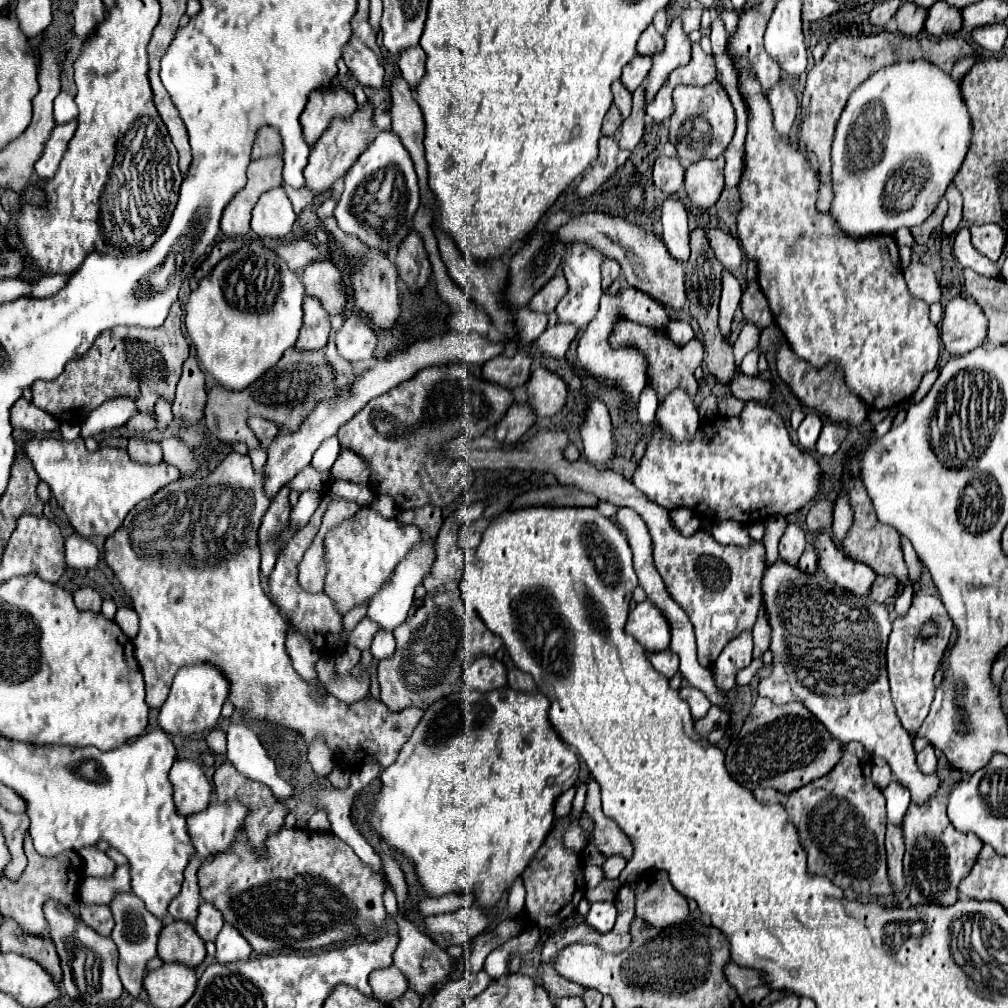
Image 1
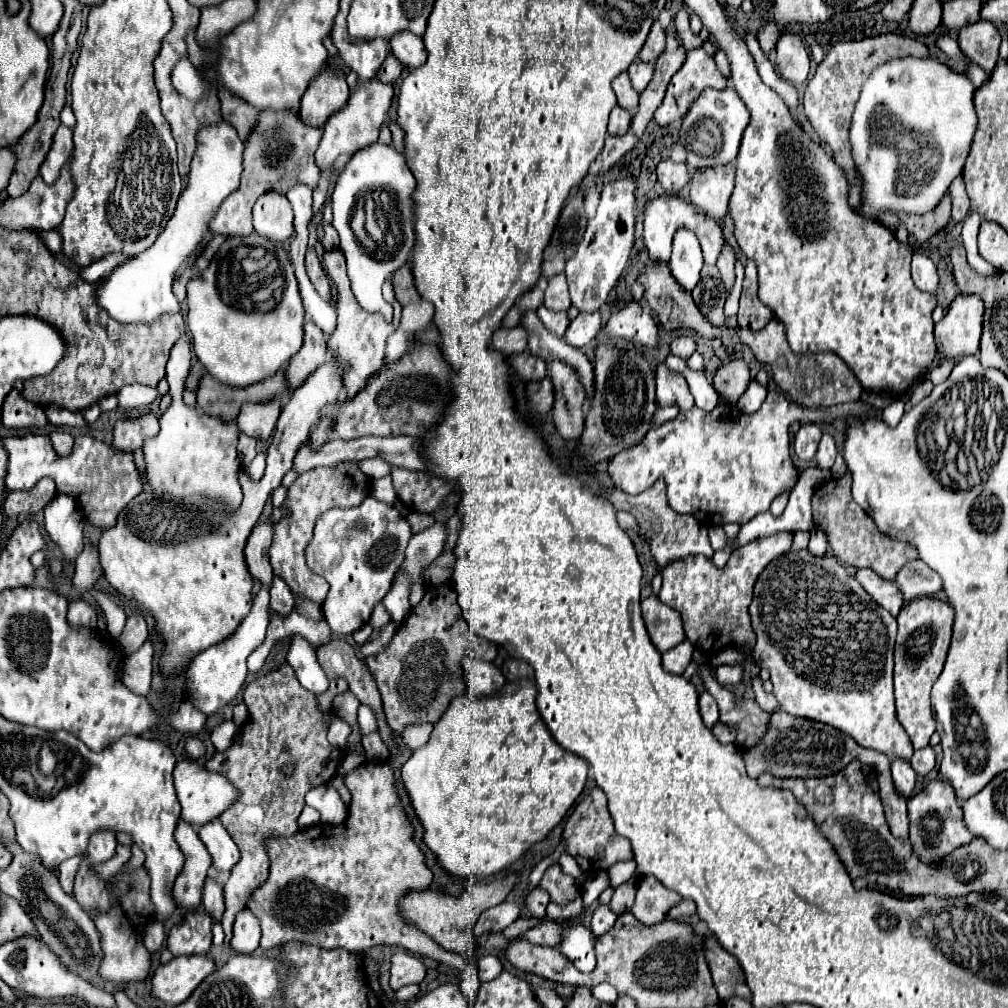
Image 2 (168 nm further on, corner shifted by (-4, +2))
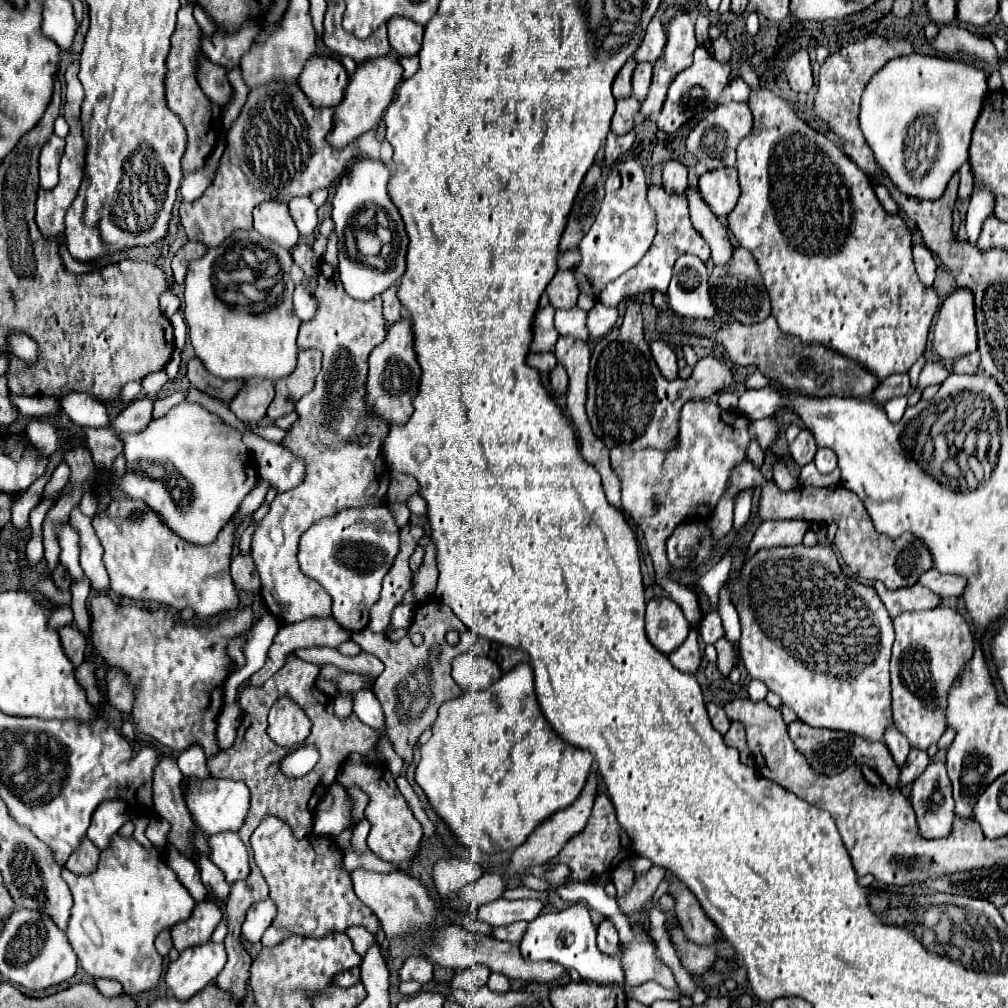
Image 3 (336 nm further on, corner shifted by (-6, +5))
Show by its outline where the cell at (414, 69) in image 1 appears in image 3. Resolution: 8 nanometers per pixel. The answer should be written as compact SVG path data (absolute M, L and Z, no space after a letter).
M394 17L388 21L388 39L392 49L400 57L414 57L422 49L424 27L406 17Z

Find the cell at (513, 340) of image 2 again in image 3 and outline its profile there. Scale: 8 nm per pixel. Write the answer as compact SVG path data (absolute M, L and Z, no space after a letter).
M544 307L538 309L534 315L534 327L532 327L532 343L530 343L530 353L542 353L550 351L558 339L558 331L554 327L554 307Z

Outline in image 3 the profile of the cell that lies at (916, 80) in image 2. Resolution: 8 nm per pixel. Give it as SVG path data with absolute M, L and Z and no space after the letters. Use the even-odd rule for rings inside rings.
M918 53L896 57L868 81L860 103L860 129L876 163L904 195L936 201L950 177L968 161L970 133L986 95L988 85L982 69ZM916 121L924 125L924 131L912 133L906 141L908 125Z

